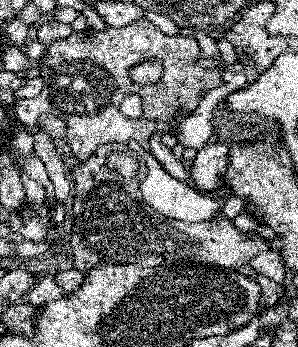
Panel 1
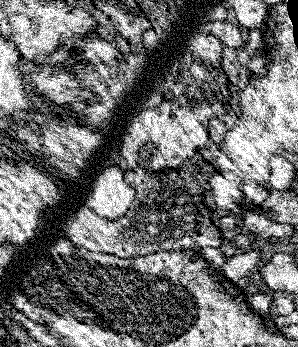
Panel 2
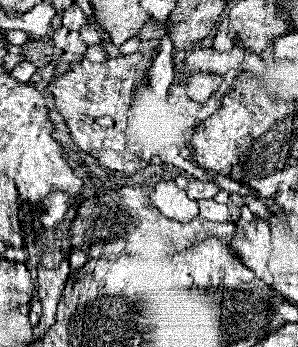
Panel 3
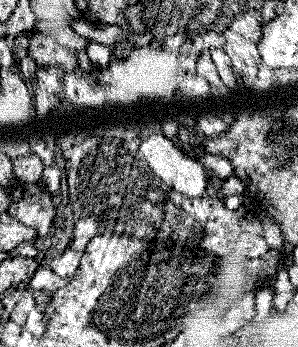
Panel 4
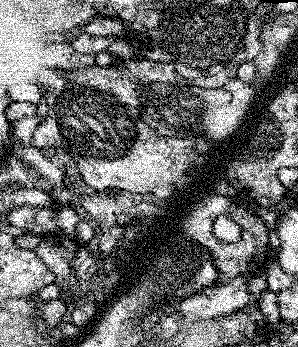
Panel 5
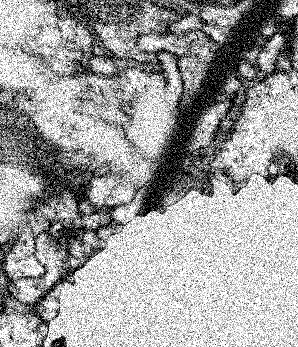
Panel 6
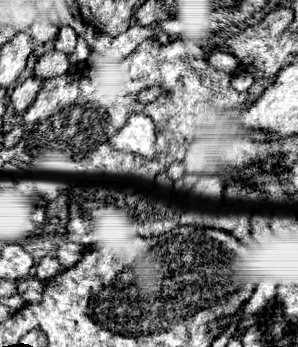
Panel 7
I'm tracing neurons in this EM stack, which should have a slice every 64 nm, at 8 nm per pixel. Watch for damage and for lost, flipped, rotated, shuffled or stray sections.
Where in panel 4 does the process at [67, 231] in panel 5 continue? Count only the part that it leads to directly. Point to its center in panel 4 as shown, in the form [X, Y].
[27, 171]

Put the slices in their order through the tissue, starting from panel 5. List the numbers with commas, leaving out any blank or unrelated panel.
5, 4, 1, 7, 2, 6, 3

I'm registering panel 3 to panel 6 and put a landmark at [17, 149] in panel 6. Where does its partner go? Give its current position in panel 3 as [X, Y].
[275, 156]

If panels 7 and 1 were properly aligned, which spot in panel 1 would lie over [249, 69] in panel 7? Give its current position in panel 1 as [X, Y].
[245, 59]

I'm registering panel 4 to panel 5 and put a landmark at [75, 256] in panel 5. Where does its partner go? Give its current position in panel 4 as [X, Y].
[49, 207]

